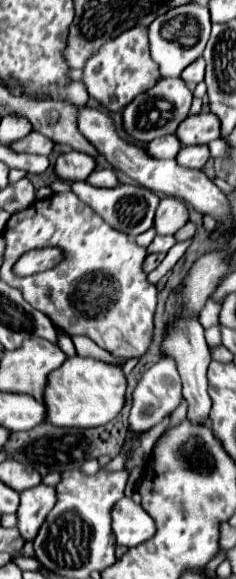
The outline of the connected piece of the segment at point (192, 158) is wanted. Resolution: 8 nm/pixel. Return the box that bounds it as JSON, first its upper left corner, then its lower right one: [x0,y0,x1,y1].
[176,144,210,168]

